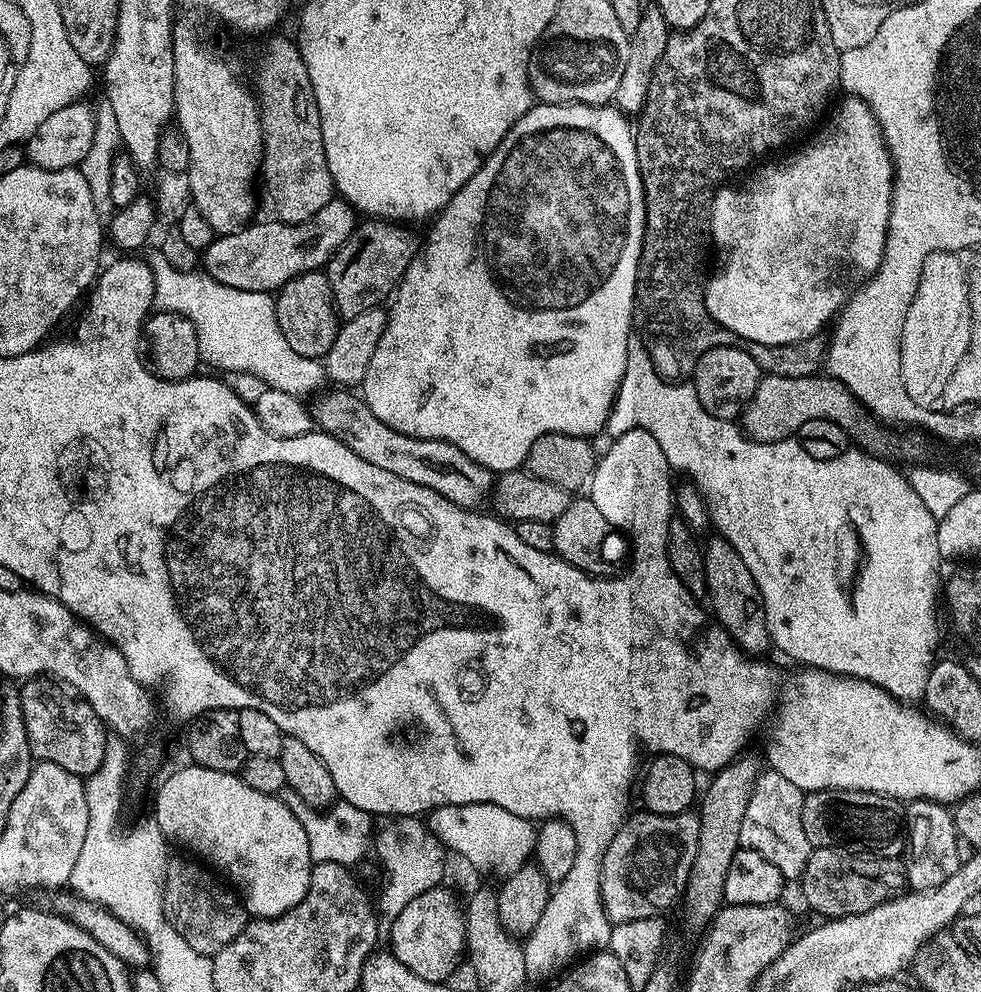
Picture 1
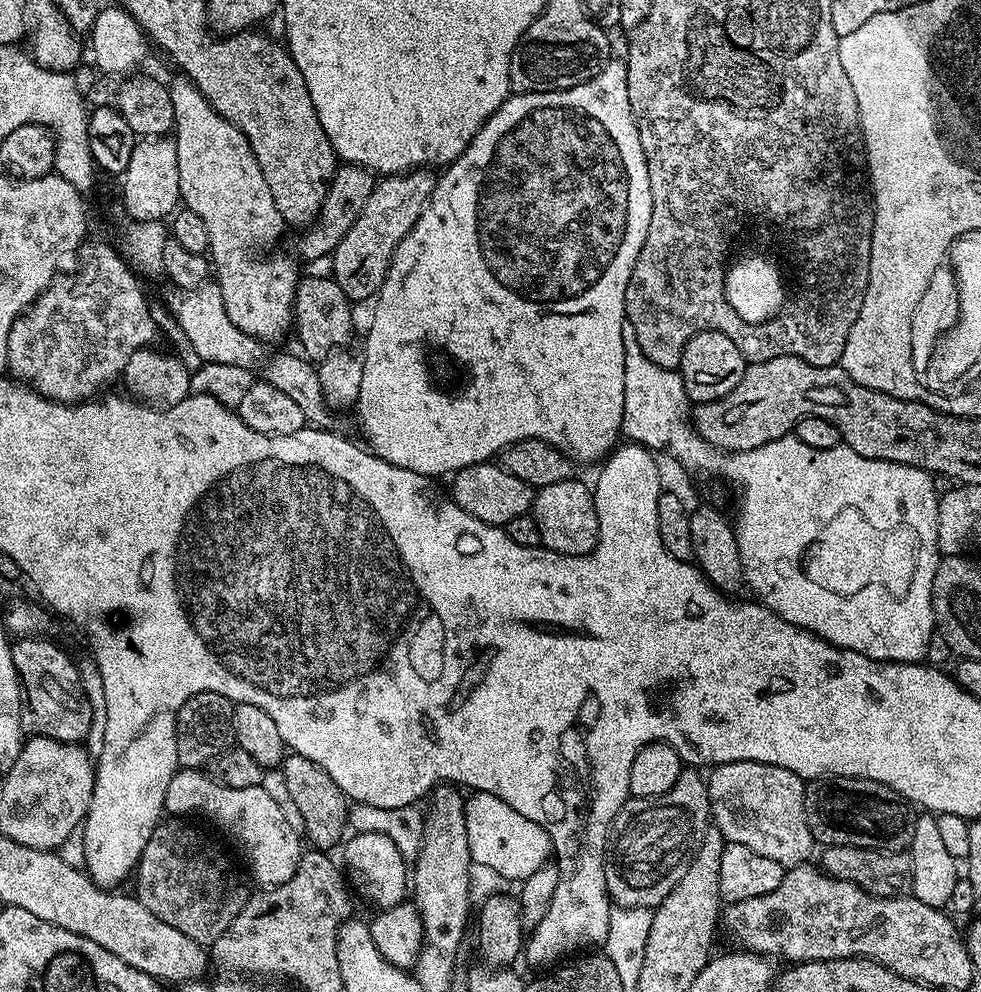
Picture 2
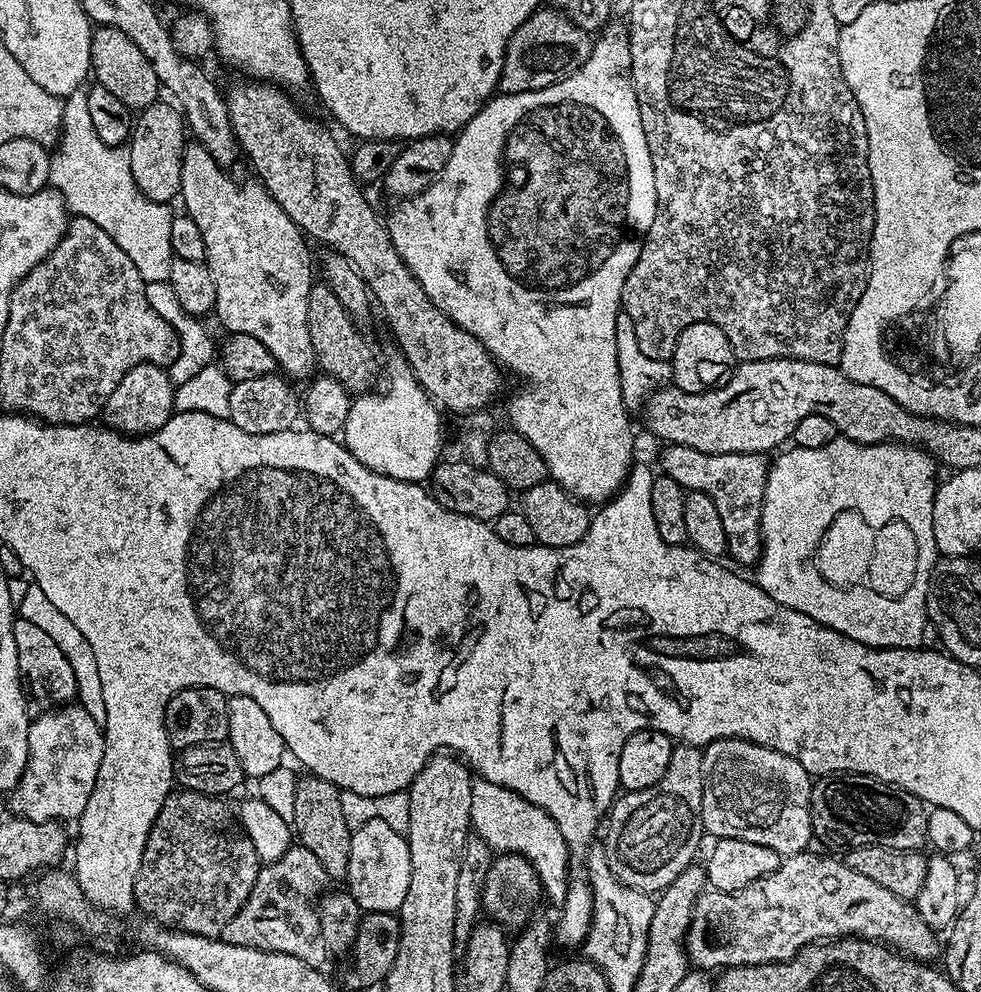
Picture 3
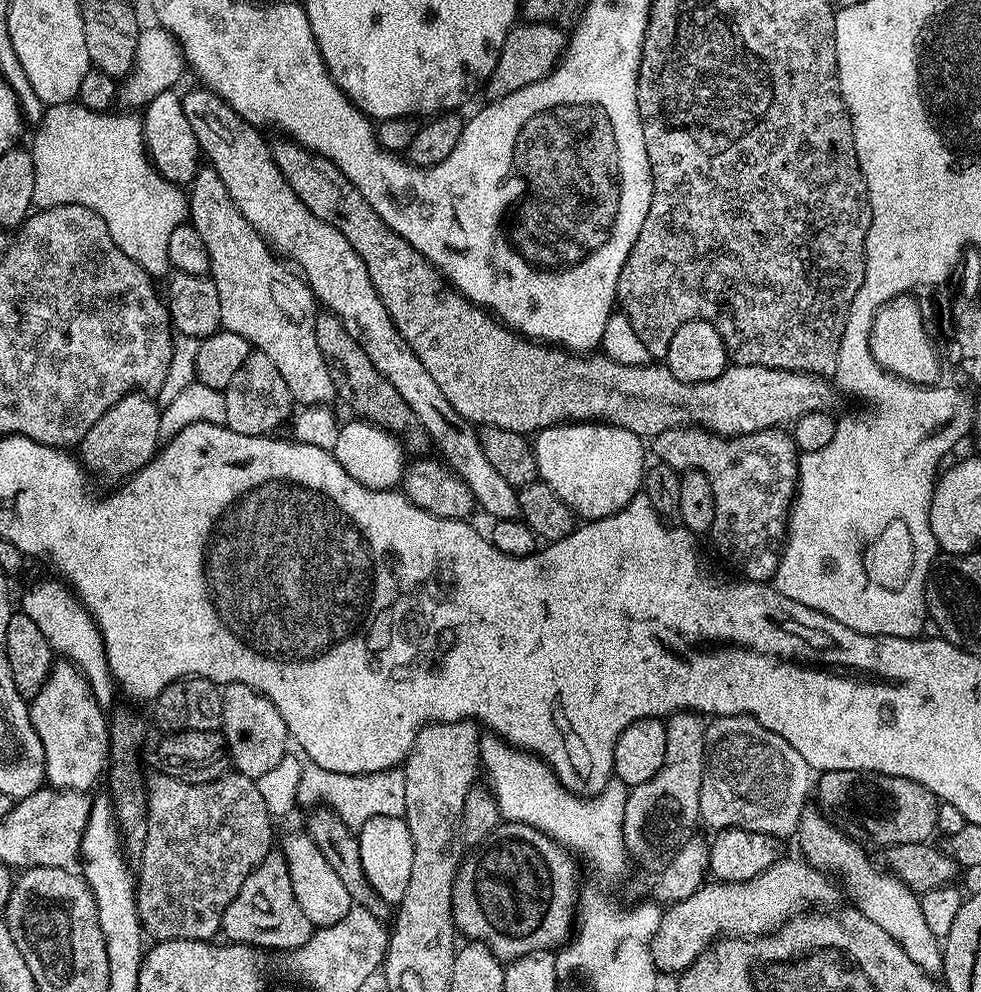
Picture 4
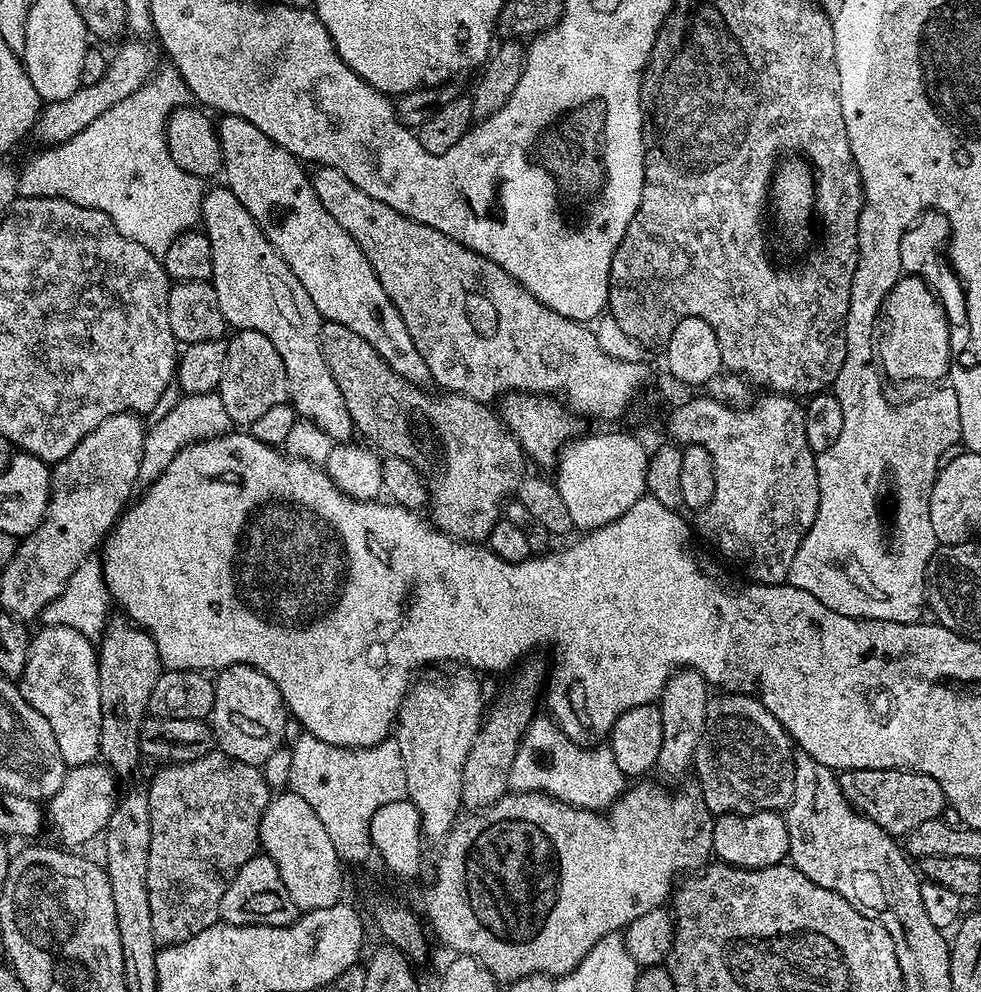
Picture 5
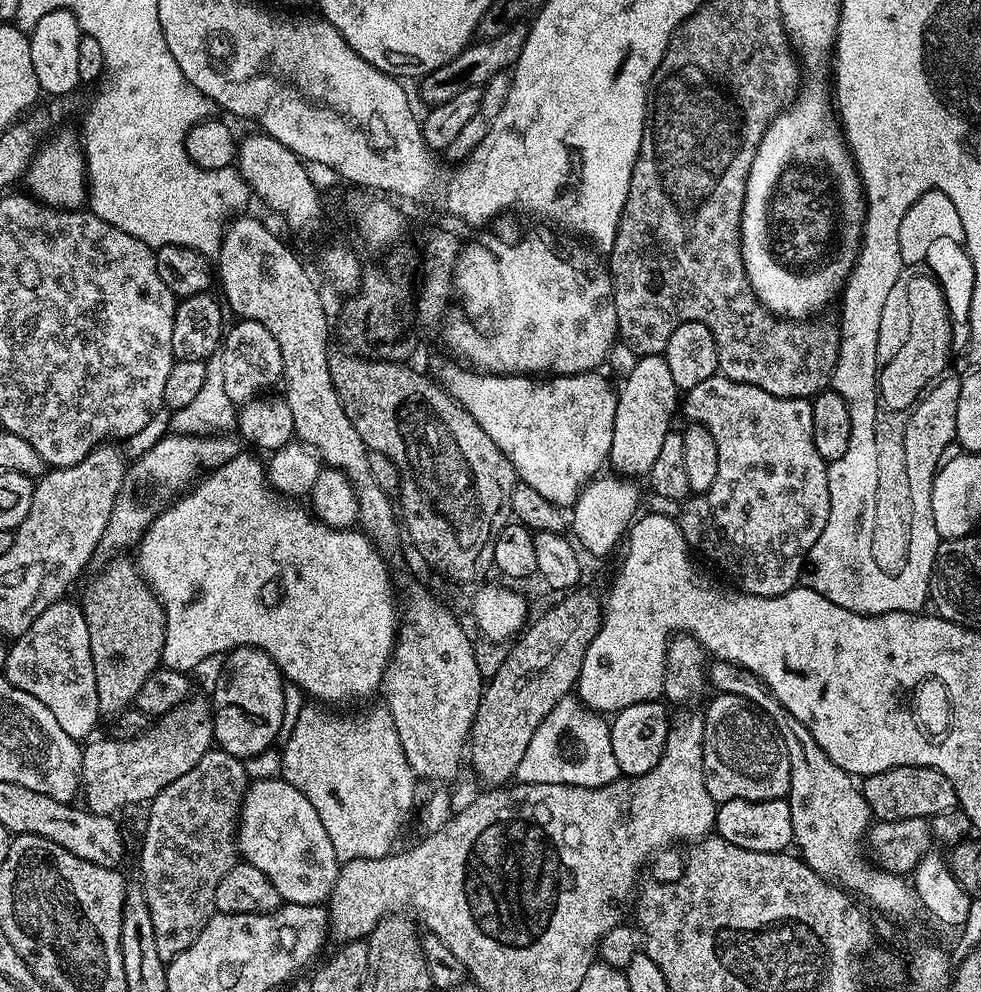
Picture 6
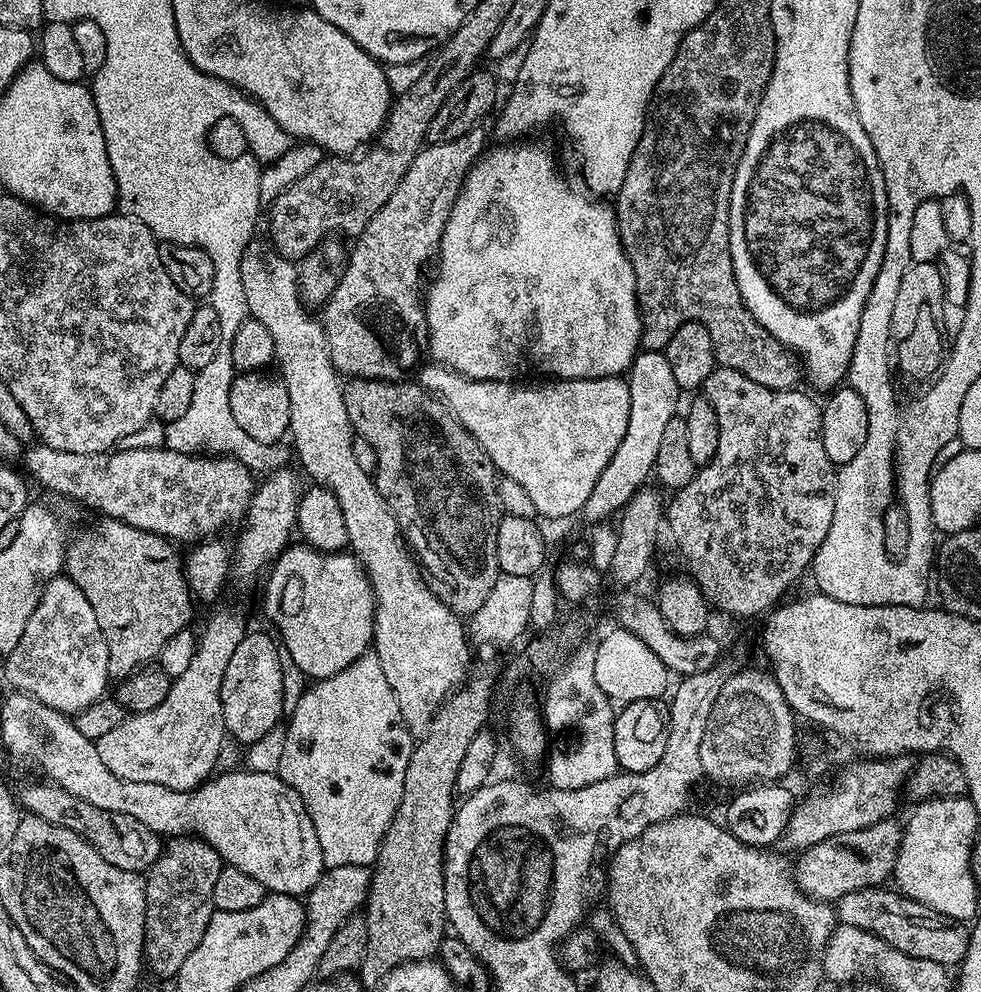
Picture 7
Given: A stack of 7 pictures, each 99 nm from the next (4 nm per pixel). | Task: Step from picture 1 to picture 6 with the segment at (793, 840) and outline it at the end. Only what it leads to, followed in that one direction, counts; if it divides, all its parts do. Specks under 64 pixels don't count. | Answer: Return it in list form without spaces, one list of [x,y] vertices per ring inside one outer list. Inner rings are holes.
[[[713,695],[704,714],[704,777],[717,805],[731,800],[783,800],[790,786],[790,759],[778,730],[744,697]]]

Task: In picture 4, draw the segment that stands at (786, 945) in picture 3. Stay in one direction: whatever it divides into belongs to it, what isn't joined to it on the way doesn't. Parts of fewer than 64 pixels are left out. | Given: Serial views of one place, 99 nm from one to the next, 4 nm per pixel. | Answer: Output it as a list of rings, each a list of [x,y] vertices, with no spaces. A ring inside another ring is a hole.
[[[781,858],[770,870],[766,870],[754,878],[742,882],[730,882],[729,884],[705,882],[697,892],[690,894],[690,898],[682,898],[682,902],[667,905],[660,913],[658,926],[652,931],[652,940],[648,944],[648,949],[657,973],[673,972],[673,974],[679,974],[685,972],[695,960],[700,959],[702,953],[707,952],[721,938],[771,936],[786,921],[801,915],[813,906],[835,905],[837,903],[835,900],[839,898],[840,894],[842,896],[837,881],[827,871],[821,871],[803,858],[797,858],[797,860]]]

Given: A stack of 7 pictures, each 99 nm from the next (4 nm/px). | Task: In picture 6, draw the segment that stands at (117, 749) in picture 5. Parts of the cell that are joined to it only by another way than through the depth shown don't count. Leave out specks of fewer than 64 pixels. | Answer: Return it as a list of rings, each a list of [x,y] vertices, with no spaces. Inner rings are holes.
[[[117,558],[109,560],[88,584],[84,592],[82,607],[86,618],[86,630],[90,630],[90,654],[94,658],[94,678],[98,686],[98,710],[101,717],[115,718],[133,707],[138,690],[146,678],[161,667],[166,638],[166,614],[160,600],[152,590],[151,583],[140,575],[135,559]]]

